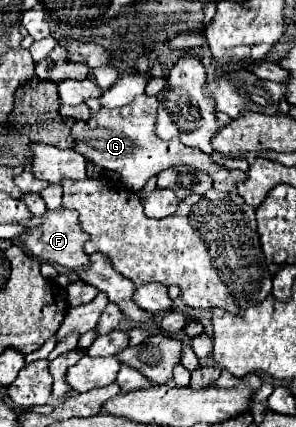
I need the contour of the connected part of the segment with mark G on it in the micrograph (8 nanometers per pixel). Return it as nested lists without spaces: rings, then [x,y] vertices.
[[[141,94],[137,96],[131,104],[123,108],[101,108],[99,112],[93,112],[87,122],[75,122],[71,134],[77,140],[75,150],[89,158],[93,164],[105,168],[105,170],[115,170],[123,178],[123,184],[139,192],[145,182],[151,176],[157,176],[159,172],[171,168],[171,166],[189,166],[193,170],[205,172],[213,178],[213,186],[221,192],[233,192],[239,182],[245,182],[247,174],[241,170],[227,170],[219,164],[215,164],[209,154],[185,146],[179,138],[171,140],[161,140],[155,134],[155,122],[157,122],[157,98]]]

